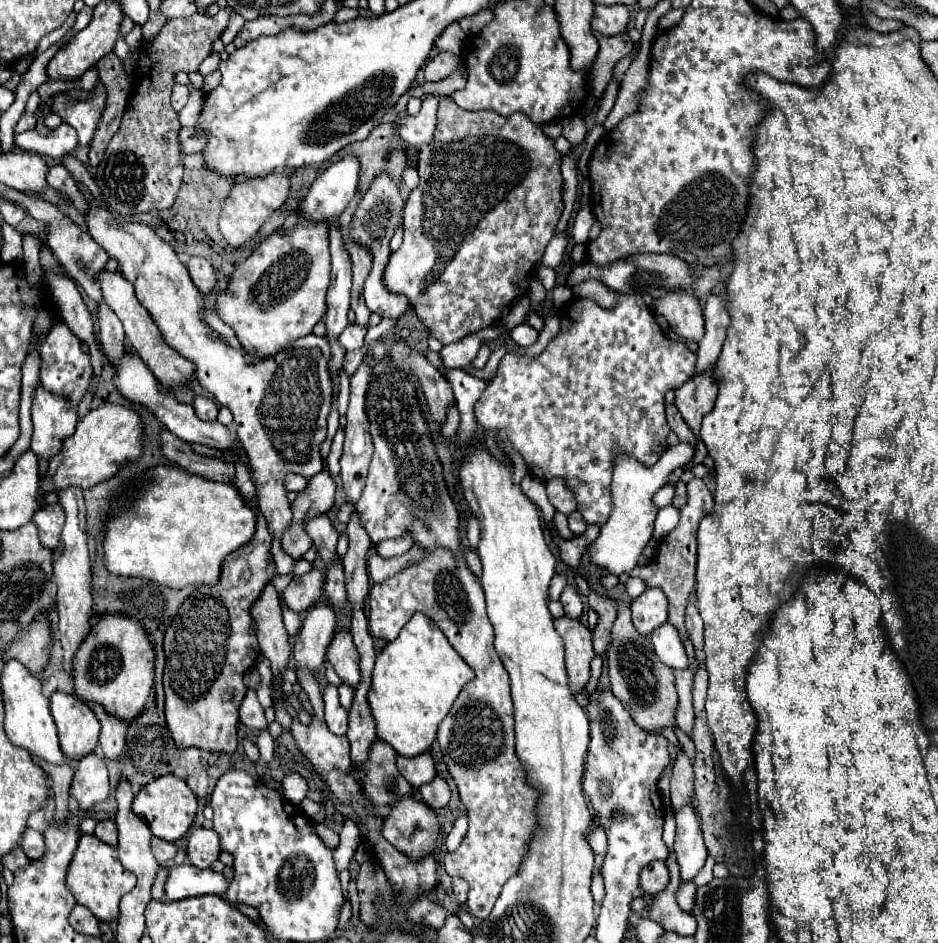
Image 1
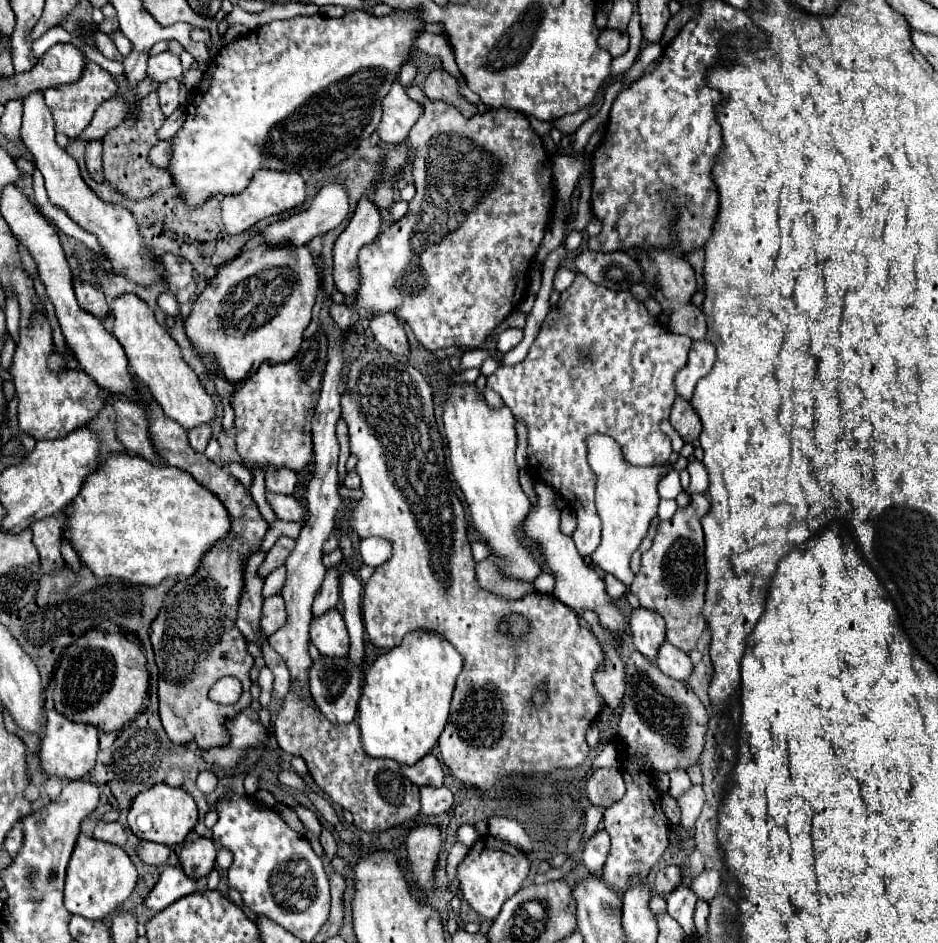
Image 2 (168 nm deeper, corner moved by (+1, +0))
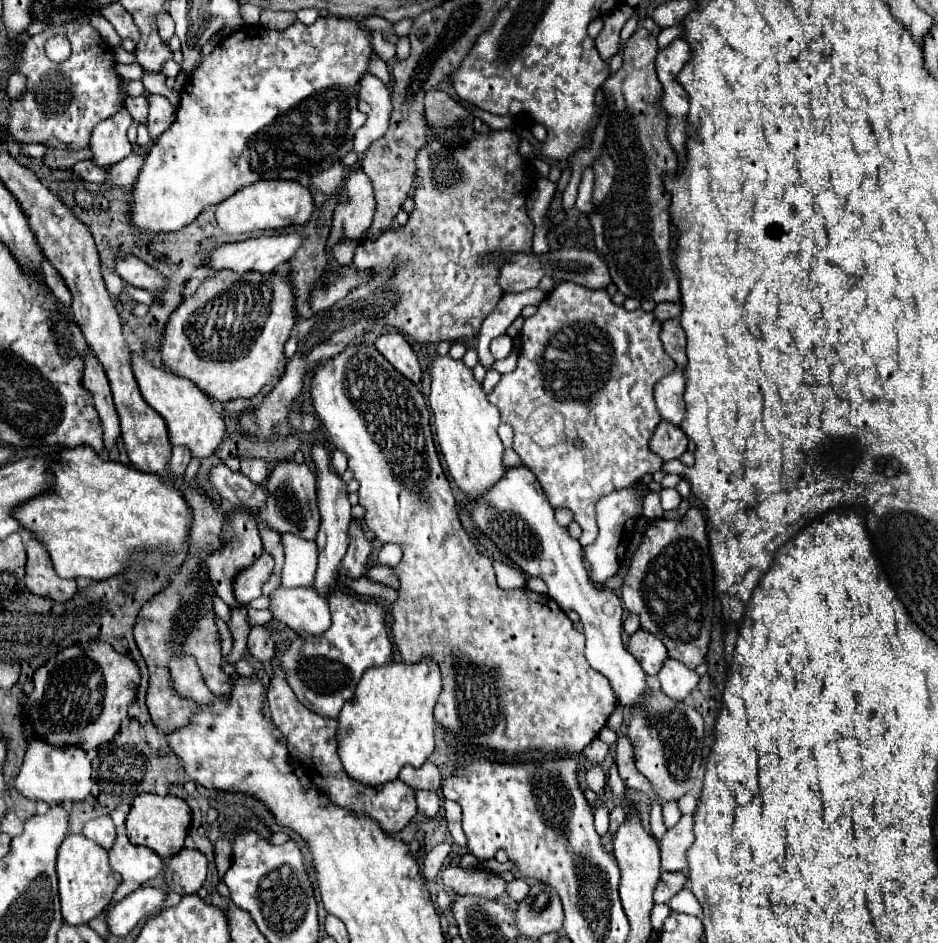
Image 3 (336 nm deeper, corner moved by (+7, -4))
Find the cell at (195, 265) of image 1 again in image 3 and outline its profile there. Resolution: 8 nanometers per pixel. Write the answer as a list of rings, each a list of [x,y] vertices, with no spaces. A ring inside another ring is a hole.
[[[118,253],[116,261],[114,261],[114,271],[122,277],[124,283],[146,289],[150,293],[162,291],[166,287],[166,279],[160,277],[160,273],[150,267],[148,263],[140,261],[134,255],[126,255],[126,253]]]

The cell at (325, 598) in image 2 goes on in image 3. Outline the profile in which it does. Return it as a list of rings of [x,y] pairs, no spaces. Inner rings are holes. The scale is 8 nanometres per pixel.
[[[314,445],[310,455],[312,455],[314,467],[316,467],[316,495],[318,495],[318,509],[320,509],[320,515],[322,515],[320,529],[318,529],[318,535],[316,535],[318,571],[316,571],[316,579],[314,579],[314,589],[320,595],[328,595],[332,585],[336,583],[336,569],[340,565],[340,559],[342,559],[342,555],[346,553],[346,547],[348,547],[348,523],[352,521],[352,515],[350,515],[352,505],[348,501],[346,483],[330,467],[328,449],[324,445]]]

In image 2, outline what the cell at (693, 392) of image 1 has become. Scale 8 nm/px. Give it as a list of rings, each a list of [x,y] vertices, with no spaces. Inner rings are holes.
[[[676,397],[674,405],[672,405],[672,413],[670,413],[670,423],[682,435],[684,441],[694,443],[700,437],[700,431],[702,431],[700,417],[694,411],[692,403],[684,397]]]

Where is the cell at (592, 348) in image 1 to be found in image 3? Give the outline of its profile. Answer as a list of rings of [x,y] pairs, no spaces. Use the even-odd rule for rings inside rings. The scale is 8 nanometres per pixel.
[[[564,281],[560,285],[556,285],[548,295],[546,299],[538,305],[538,311],[532,315],[532,317],[526,317],[524,319],[524,327],[520,331],[520,339],[522,339],[522,351],[520,351],[520,359],[518,359],[518,367],[508,373],[508,375],[502,375],[500,383],[496,385],[496,389],[488,395],[488,401],[492,405],[498,407],[500,411],[500,419],[502,423],[508,423],[512,429],[514,429],[514,445],[512,449],[518,453],[520,461],[524,467],[528,467],[538,483],[542,485],[544,493],[546,493],[546,499],[548,503],[558,509],[558,507],[566,507],[574,513],[574,521],[582,527],[582,537],[580,537],[580,545],[586,547],[590,543],[594,543],[596,535],[598,535],[598,527],[596,527],[596,501],[612,491],[618,491],[618,489],[626,489],[626,487],[632,487],[634,483],[638,483],[644,475],[652,475],[656,473],[660,467],[662,467],[662,459],[658,459],[658,455],[654,455],[650,449],[648,449],[648,441],[650,441],[650,435],[654,433],[654,429],[658,427],[658,423],[662,421],[662,417],[658,415],[658,409],[654,407],[654,385],[666,377],[668,373],[674,371],[674,361],[662,351],[662,343],[660,343],[660,327],[662,323],[654,317],[654,313],[650,311],[642,311],[642,309],[636,309],[636,311],[626,311],[622,305],[614,305],[610,295],[604,291],[604,289],[588,289],[588,287],[582,287],[578,283],[572,283],[572,281]],[[576,441],[582,443],[582,447],[576,447]]]

